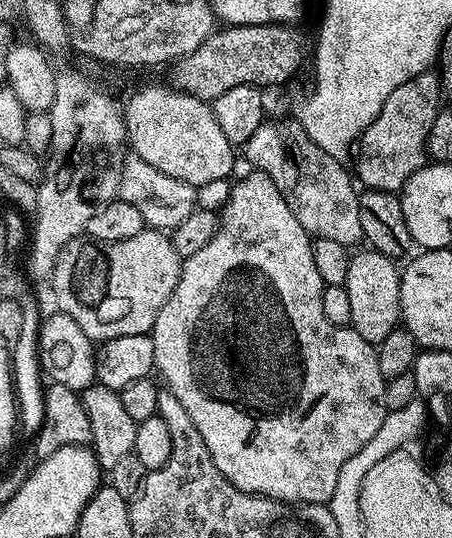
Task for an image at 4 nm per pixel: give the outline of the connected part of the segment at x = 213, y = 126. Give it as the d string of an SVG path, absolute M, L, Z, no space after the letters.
M151 83L133 92L127 103L125 99L123 120L127 122L127 142L133 155L193 188L228 178L235 167L236 148L221 133L214 106L164 83Z

